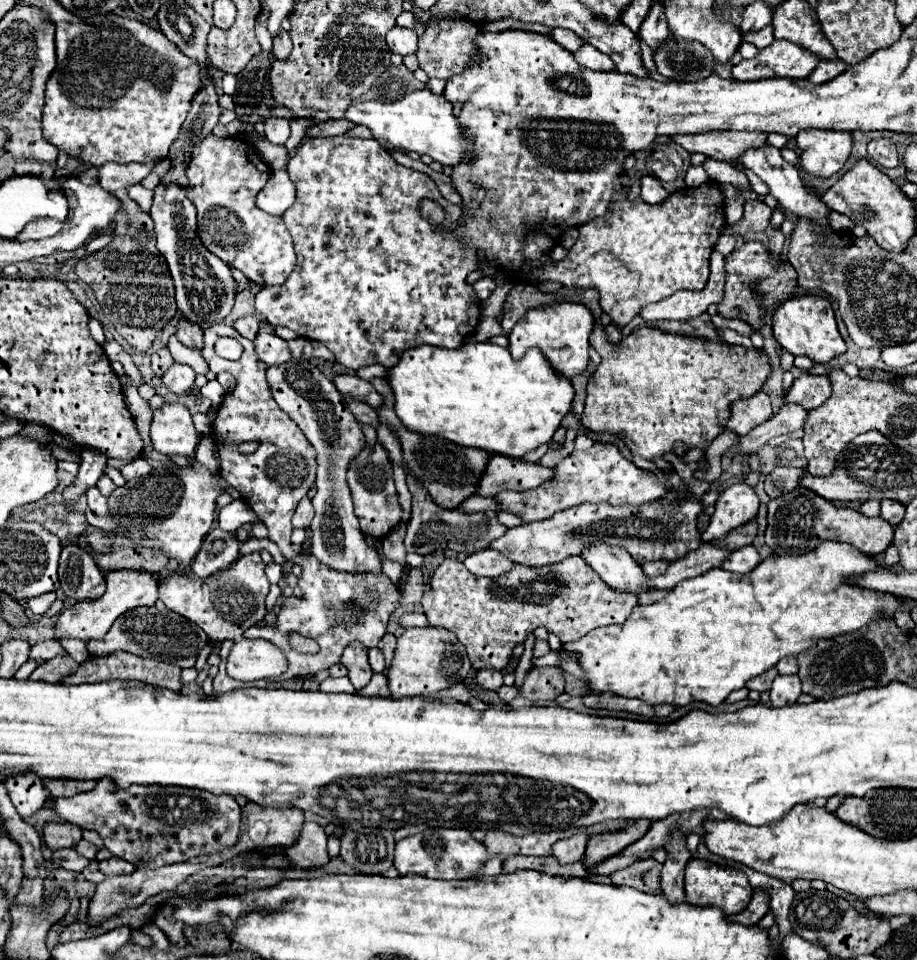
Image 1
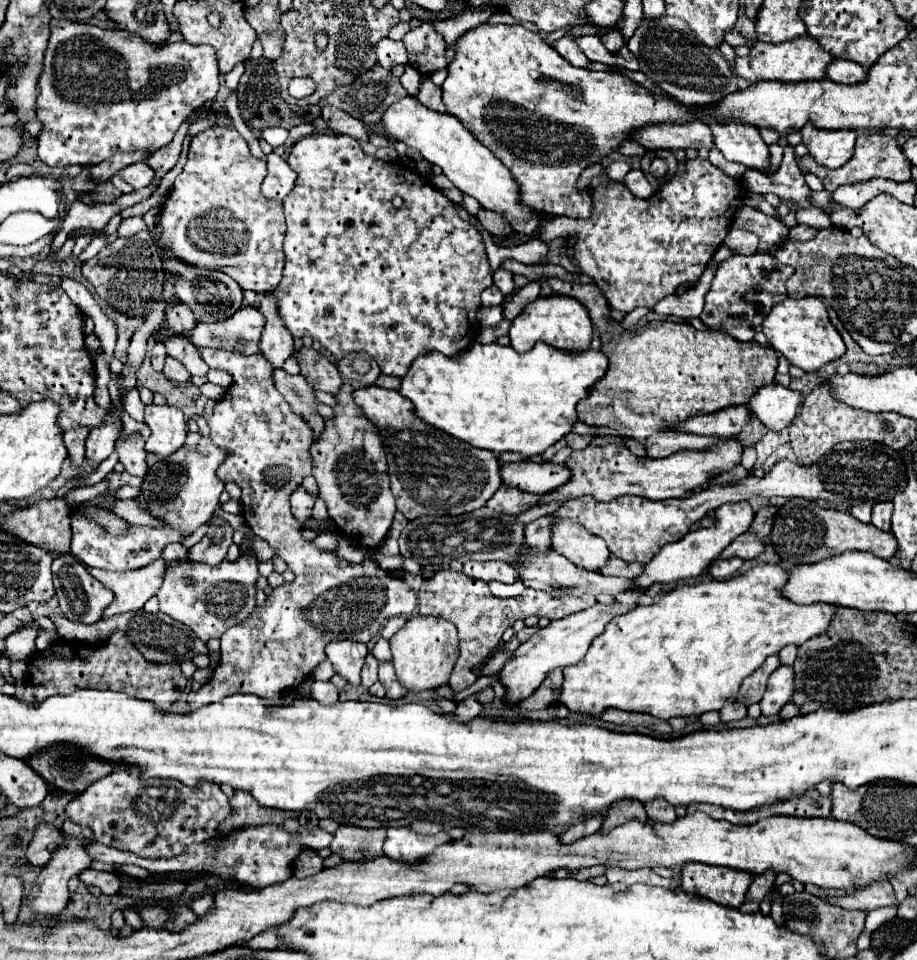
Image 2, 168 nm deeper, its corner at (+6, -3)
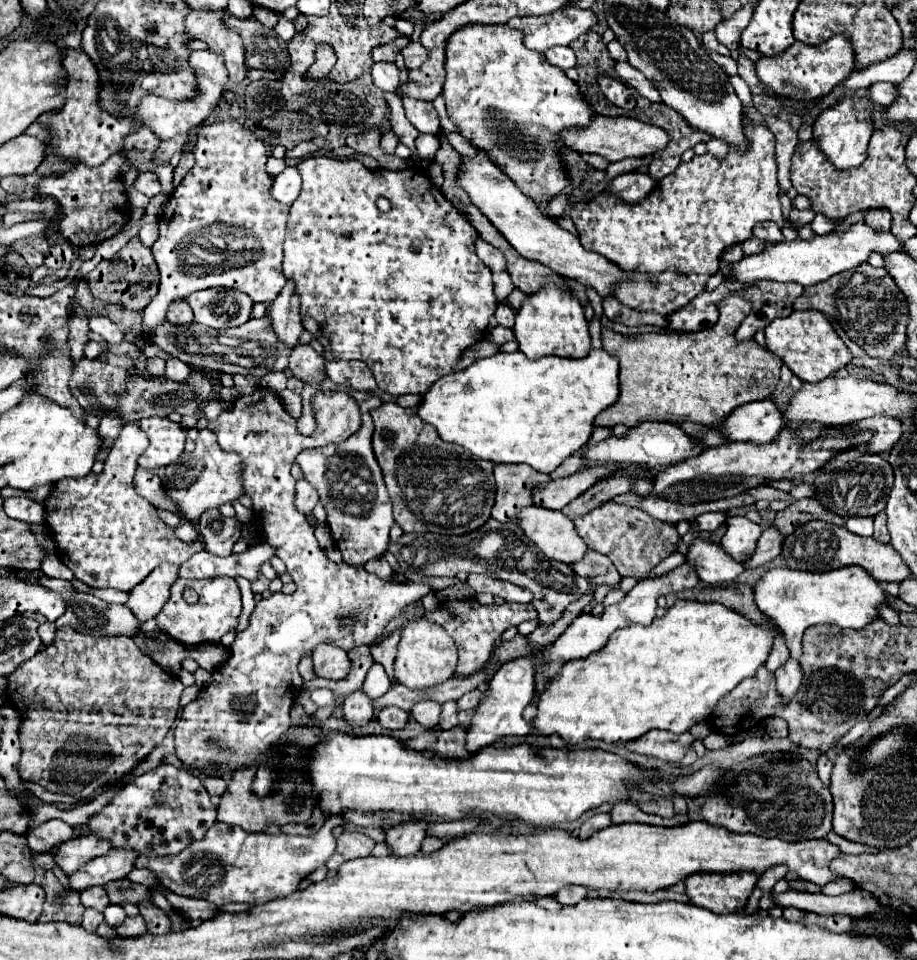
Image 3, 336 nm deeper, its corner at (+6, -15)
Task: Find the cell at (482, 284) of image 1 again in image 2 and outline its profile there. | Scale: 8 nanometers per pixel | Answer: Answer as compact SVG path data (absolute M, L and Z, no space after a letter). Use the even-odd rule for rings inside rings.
M490 286L486 292L482 292L482 304L484 306L502 306L504 300L506 300L506 296L496 286Z

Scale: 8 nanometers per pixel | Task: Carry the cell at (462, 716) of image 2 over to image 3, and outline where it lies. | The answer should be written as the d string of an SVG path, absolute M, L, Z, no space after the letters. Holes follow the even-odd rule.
M456 726L454 730L442 730L434 750L440 756L448 756L448 758L460 758L460 756L470 756L470 752L466 752L466 728Z

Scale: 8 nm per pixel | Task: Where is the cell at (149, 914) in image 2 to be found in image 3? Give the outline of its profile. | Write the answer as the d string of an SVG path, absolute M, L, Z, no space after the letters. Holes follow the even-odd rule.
M138 914L138 916L134 916L134 918L126 918L126 920L116 928L116 932L118 932L120 936L142 936L142 934L148 932L148 928L146 928L144 918Z

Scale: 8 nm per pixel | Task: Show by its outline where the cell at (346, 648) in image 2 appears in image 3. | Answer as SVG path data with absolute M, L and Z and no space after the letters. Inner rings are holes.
M320 644L314 654L314 672L320 678L328 678L328 680L342 680L346 678L346 674L350 672L352 660L348 656L346 650L330 646L330 644Z

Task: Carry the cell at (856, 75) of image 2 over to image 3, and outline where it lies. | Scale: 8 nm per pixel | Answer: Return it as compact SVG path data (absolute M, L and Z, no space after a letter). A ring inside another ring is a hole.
M876 82L868 88L868 96L874 104L888 106L890 100L894 100L894 96L896 96L896 86L890 82Z

